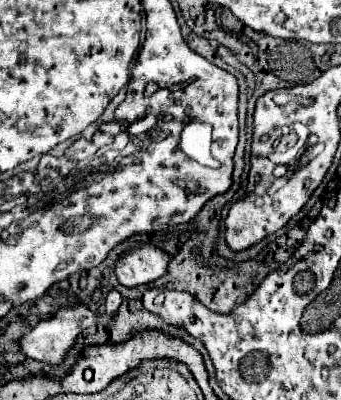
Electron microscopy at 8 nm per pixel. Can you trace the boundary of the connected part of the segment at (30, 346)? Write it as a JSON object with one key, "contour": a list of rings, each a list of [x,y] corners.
{"contour":[[[85,302],[77,306],[65,306],[57,310],[57,318],[43,318],[33,330],[29,330],[19,348],[25,356],[49,364],[61,364],[63,356],[75,343],[75,338],[89,326],[93,326],[95,314]]]}

